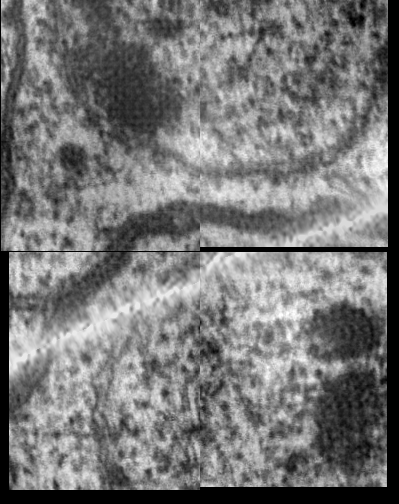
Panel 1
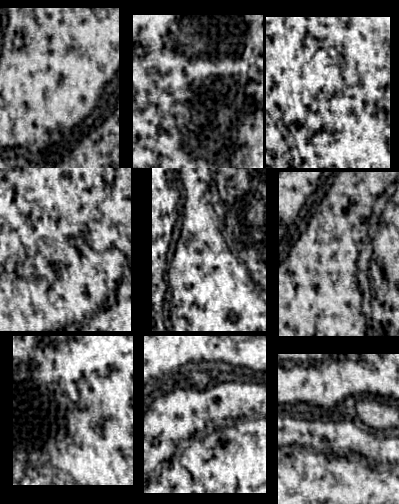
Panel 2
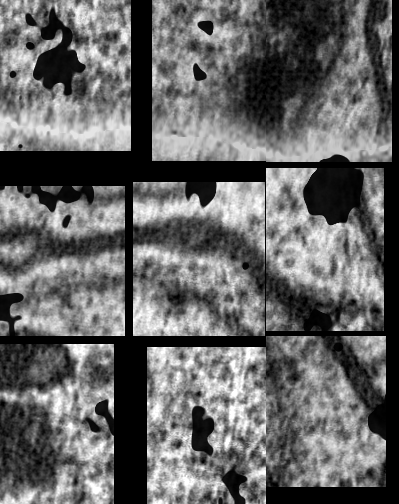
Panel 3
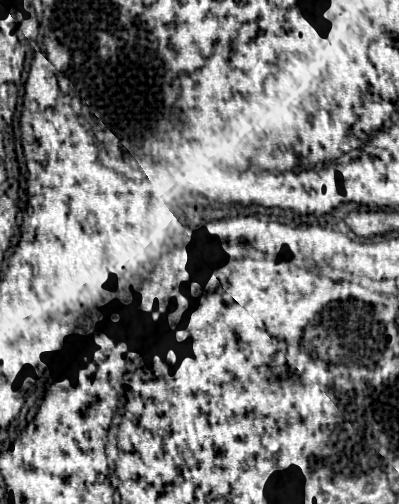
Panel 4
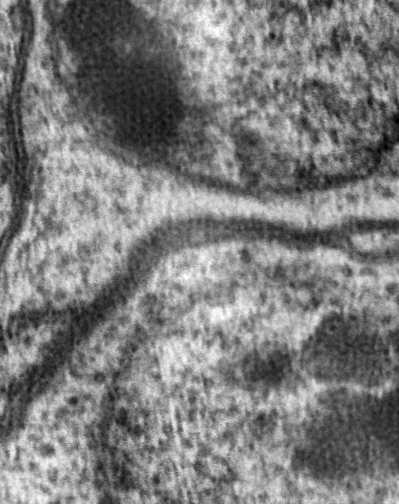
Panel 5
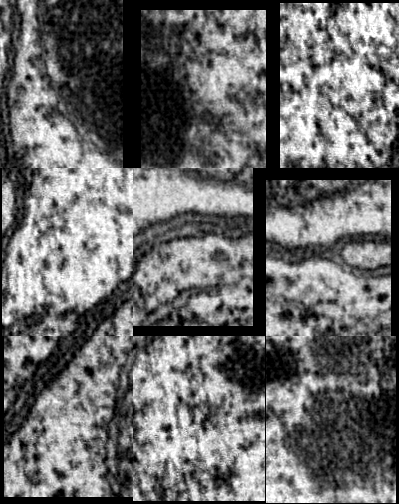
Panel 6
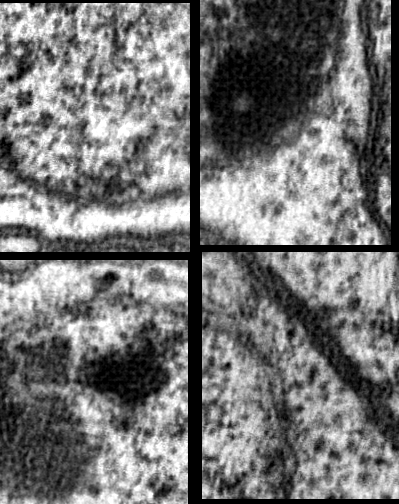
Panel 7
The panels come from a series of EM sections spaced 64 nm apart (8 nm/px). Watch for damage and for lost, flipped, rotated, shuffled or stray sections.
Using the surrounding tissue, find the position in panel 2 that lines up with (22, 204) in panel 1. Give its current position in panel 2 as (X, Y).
(16, 41)

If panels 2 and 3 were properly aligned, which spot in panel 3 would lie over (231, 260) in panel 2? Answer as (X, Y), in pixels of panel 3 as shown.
(320, 92)

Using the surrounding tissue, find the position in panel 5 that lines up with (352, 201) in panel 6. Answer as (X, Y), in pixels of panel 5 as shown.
(361, 190)

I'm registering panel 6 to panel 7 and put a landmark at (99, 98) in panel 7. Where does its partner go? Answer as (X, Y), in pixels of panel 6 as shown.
(303, 97)

